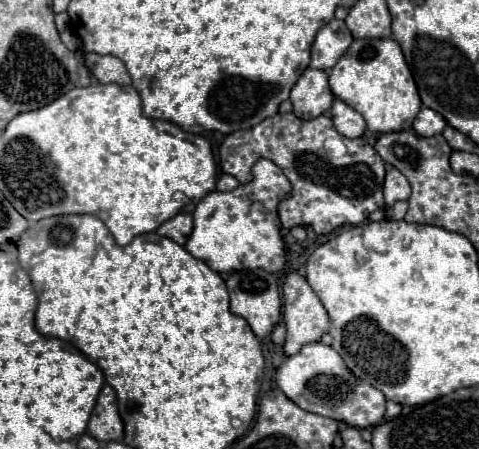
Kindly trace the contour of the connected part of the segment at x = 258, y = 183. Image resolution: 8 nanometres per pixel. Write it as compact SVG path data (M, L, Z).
M260 158L252 166L250 182L240 184L230 192L214 190L200 200L194 210L194 230L186 242L186 250L218 274L254 268L280 272L286 264L286 242L280 234L278 204L288 196L292 196L290 180L272 160Z

